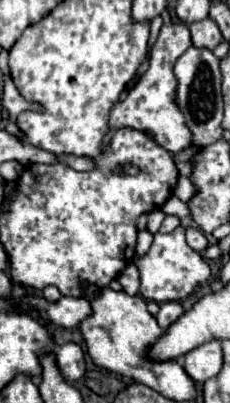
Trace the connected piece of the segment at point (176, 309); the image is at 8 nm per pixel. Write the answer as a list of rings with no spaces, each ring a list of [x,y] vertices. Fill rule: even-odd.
[[[163,302],[163,304],[161,304],[161,310],[159,310],[159,314],[157,314],[155,318],[157,318],[159,326],[161,326],[163,330],[167,330],[167,326],[169,326],[171,322],[175,322],[181,314],[183,314],[181,302]]]

